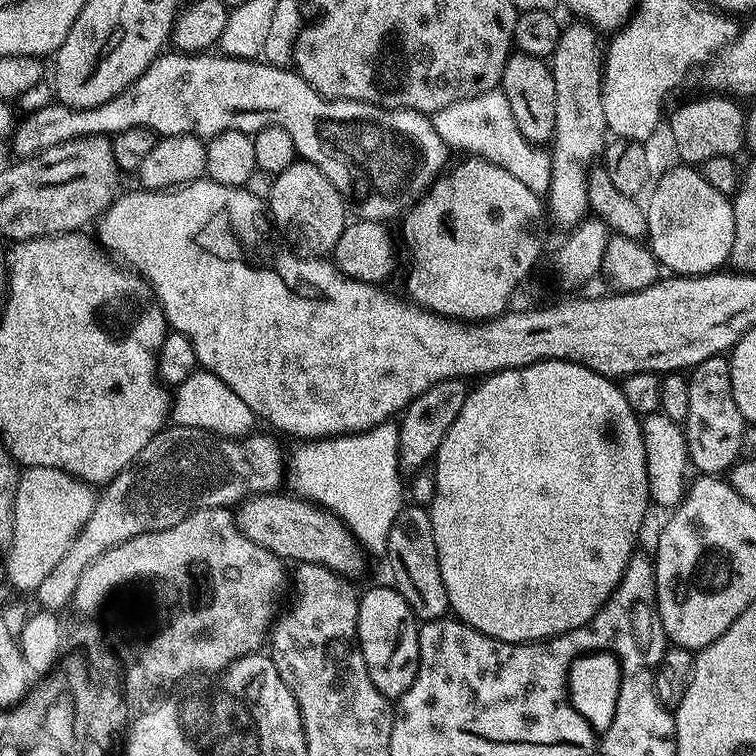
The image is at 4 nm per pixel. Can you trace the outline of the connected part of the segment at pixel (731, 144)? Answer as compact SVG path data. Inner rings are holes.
M708 94L701 100L688 100L685 104L680 104L672 112L672 117L667 117L666 128L672 135L672 144L676 147L676 152L681 156L683 163L688 166L702 166L706 158L722 158L723 156L735 157L736 151L744 148L744 113L743 107L739 108L735 99L724 94Z

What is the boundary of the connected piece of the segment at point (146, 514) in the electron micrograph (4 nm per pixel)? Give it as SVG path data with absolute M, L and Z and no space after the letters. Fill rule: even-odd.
M166 426L138 454L133 464L123 468L114 479L103 485L102 491L96 497L96 505L86 518L82 530L70 542L66 554L50 574L46 574L42 586L38 586L34 593L35 599L40 599L39 607L49 613L60 614L64 607L73 603L78 590L78 578L82 578L82 570L94 558L106 554L114 546L126 542L130 538L138 538L138 534L166 530L170 526L178 526L182 518L194 514L203 508L228 508L232 504L241 502L261 494L272 494L276 488L286 480L286 452L280 449L280 444L272 436L245 435L243 438L231 436L216 436L206 430L197 428L182 428L179 426Z

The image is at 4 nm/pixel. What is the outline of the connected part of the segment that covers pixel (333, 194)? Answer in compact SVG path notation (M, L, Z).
M297 159L295 164L286 166L286 170L275 173L272 189L266 201L270 219L278 229L279 235L293 249L312 258L324 258L342 238L346 223L346 201L340 191L308 160Z

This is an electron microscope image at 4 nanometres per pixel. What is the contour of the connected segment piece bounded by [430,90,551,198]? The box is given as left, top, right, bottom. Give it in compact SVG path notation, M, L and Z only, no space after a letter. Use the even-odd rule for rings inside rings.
M503 90L483 92L474 98L462 98L458 102L450 102L442 106L442 110L431 113L430 119L434 130L438 130L440 136L450 146L455 149L456 147L462 148L468 152L466 154L471 154L481 160L489 160L494 166L502 166L502 170L514 174L518 182L524 183L529 190L534 190L536 196L542 198L548 193L548 186L551 182L551 155L543 147L531 144L522 134L522 130L518 130L518 122L514 122L510 102L506 102L506 94Z

